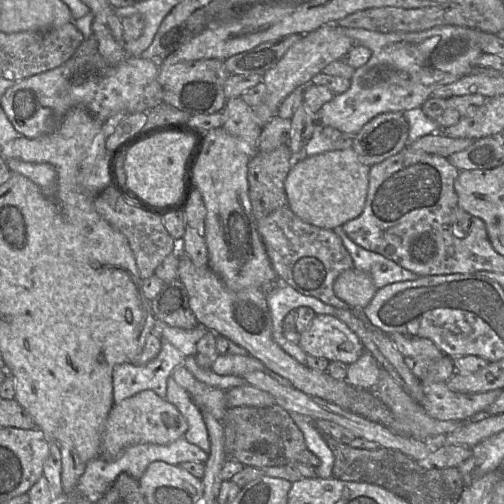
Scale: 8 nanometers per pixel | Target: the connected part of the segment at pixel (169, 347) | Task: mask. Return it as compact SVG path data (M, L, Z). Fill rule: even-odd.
M162 335L160 336L161 350L150 362L122 363L114 367L114 403L119 403L143 390L152 390L159 397L166 398L167 380L175 368L184 363L186 357Z

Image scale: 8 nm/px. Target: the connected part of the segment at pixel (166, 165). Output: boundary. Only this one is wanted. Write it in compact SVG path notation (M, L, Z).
M163 132L143 140L133 146L125 158L117 161L118 173L126 185L145 201L156 205L164 206L181 199L186 191L187 168L197 150L199 138L194 134L182 132Z

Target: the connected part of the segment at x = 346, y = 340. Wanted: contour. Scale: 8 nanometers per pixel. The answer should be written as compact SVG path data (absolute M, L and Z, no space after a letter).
M318 314L300 334L299 346L309 356L352 364L365 351L357 335L333 315Z

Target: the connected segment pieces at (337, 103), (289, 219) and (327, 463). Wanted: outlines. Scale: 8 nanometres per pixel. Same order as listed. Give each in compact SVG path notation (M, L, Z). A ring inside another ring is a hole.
M442 25L419 32L381 33L361 28L341 27L341 32L353 41L370 49L371 57L363 66L355 69L349 89L325 103L319 110L318 121L343 133L355 135L373 117L385 112L404 112L422 104L434 90L469 75L475 62L483 53L478 42L478 29Z
M283 207L257 221L278 284L293 287L299 293L312 296L337 309L351 308L333 290L337 277L353 267L353 260L335 230L319 228L304 222L290 208Z
M296 412L289 413L301 430L307 449L320 459L320 464L316 468L316 477L333 477L332 468L334 464L334 455L327 445L323 434L316 427L316 420L312 420L311 418Z

